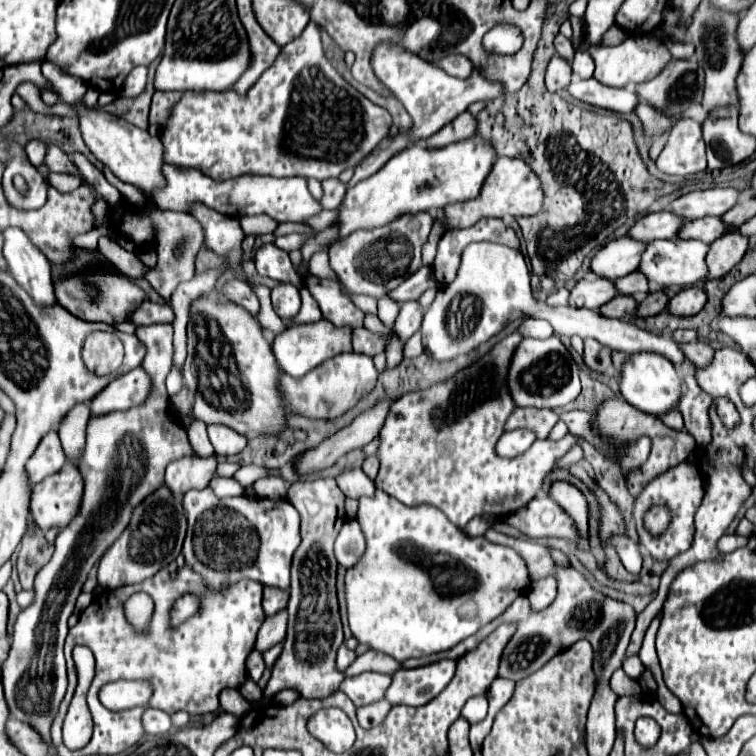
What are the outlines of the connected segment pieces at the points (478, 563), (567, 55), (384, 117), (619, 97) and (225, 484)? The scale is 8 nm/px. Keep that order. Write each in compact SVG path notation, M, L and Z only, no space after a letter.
M377 489L373 497L359 499L357 521L369 547L393 547L397 555L369 555L367 551L367 555L347 571L349 627L359 643L369 645L373 651L387 653L401 663L411 657L425 657L455 647L501 615L515 597L521 595L521 589L527 593L527 567L513 549L489 543L485 537L467 537L435 507L405 507Z
M561 33L555 37L555 49L557 49L557 55L561 55L567 63L573 61L573 55L575 55L575 49L571 45L571 41L567 37L563 37Z
M311 21L245 93L185 91L159 131L163 161L193 167L215 181L241 175L337 177L387 135L391 115L351 87L325 57L321 27Z
M597 79L575 81L569 85L569 93L579 101L589 105L597 105L615 113L631 113L639 103L639 95L633 85L627 87L607 87Z
M227 477L213 479L211 489L213 489L213 493L219 499L223 499L223 497L235 497L235 495L241 495L243 493L243 487L235 479L227 479Z

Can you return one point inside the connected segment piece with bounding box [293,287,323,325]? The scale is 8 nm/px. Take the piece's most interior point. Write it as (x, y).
(309, 313)

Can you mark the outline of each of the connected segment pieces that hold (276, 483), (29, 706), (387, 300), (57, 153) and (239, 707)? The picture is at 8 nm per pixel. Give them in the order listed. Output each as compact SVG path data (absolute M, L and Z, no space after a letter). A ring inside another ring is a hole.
M267 477L253 483L253 491L257 497L269 497L269 499L283 499L287 485L281 477Z
M155 323L137 327L137 337L147 345L147 355L141 367L145 367L153 379L153 395L149 395L149 403L143 403L141 407L113 411L99 417L93 415L89 419L87 441L77 463L85 479L81 511L77 519L73 519L73 523L57 535L51 561L37 573L33 603L19 613L13 625L9 657L1 665L5 701L11 717L29 723L43 737L49 751L53 751L51 725L67 691L67 667L63 657L67 619L75 609L81 587L95 561L101 559L101 555L127 527L135 503L141 503L153 487L161 487L167 463L193 453L187 431L169 409L169 397L165 391L165 377L173 365L173 325ZM125 491L127 497L119 501L117 495Z
M381 297L379 299L379 319L385 323L385 325L393 325L395 323L395 319L397 319L397 315L399 315L399 303L397 301L393 301L391 297Z
M47 145L47 153L45 153L43 165L51 173L79 173L75 163L57 145Z
M237 689L221 691L219 701L221 701L221 709L225 709L227 713L233 713L237 717L241 717L247 711L247 699Z

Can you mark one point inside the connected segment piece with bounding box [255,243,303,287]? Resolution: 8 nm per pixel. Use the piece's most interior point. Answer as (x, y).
(272, 262)

